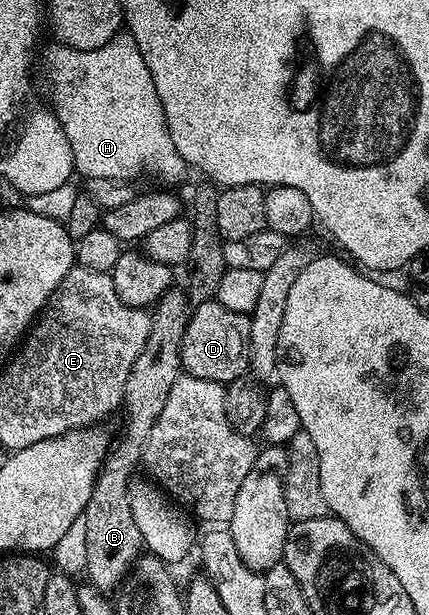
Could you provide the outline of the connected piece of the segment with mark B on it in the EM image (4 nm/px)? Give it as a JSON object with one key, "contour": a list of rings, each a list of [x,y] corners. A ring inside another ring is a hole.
{"contour":[[[172,286],[154,305],[149,342],[145,342],[145,350],[141,350],[137,362],[133,362],[133,370],[129,370],[129,378],[125,382],[121,412],[127,415],[127,421],[123,424],[123,437],[112,448],[110,445],[104,455],[93,494],[89,494],[89,502],[81,517],[86,579],[104,594],[114,593],[118,589],[144,551],[141,530],[137,530],[137,522],[133,522],[133,509],[129,506],[129,486],[136,475],[135,467],[138,469],[142,465],[143,447],[145,442],[149,442],[153,422],[157,422],[161,409],[169,399],[173,382],[177,382],[183,372],[181,350],[188,315],[187,293],[179,286]]]}

